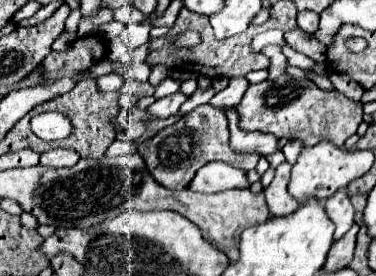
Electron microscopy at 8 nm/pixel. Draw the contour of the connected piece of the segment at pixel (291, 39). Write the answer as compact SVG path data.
M295 28L291 32L285 32L285 42L287 46L291 46L293 50L309 56L311 60L315 62L325 62L325 52L327 52L327 46L321 44L315 36L311 34L305 34L303 30Z

